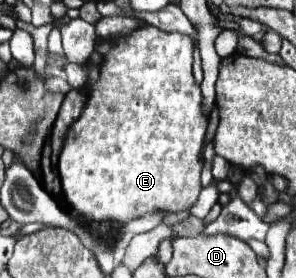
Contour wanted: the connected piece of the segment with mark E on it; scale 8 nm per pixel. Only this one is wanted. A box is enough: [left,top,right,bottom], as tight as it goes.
[57,26,209,224]

